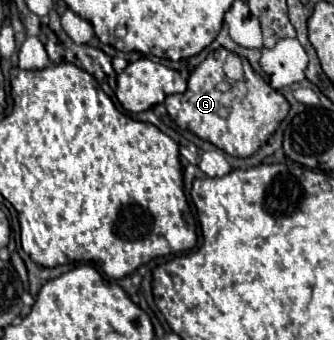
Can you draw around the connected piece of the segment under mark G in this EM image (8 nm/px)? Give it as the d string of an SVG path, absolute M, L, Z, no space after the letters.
M214 50L208 54L208 58L190 74L188 78L188 90L184 94L168 96L164 100L166 110L170 118L184 130L190 130L202 140L212 142L220 150L228 152L236 158L248 158L254 154L262 142L268 140L268 136L274 134L278 124L286 118L290 104L288 100L268 86L246 60L242 60L244 66L244 80L230 80L226 78L222 66L224 66L226 50Z

